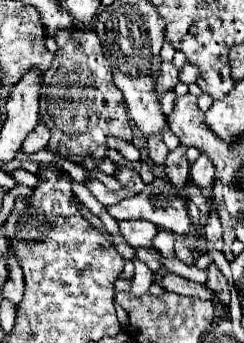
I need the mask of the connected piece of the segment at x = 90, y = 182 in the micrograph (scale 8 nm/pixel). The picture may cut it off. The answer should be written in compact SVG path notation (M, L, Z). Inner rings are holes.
M90 178L86 180L85 185L92 192L92 194L94 194L96 199L105 207L112 206L120 202L122 199L135 195L132 191L126 188L115 191L110 190L100 181Z

